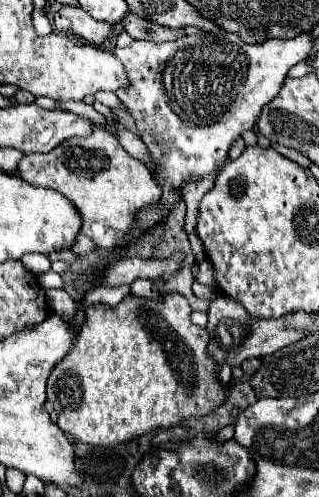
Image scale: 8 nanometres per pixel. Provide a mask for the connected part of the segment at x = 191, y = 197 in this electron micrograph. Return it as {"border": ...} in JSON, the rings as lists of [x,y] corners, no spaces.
{"border":[[[212,174],[210,178],[204,178],[200,182],[190,182],[188,186],[184,186],[184,202],[186,202],[186,218],[184,218],[186,224],[184,224],[184,232],[186,234],[190,234],[196,228],[200,200],[214,186],[214,178],[216,178],[216,174]]]}

